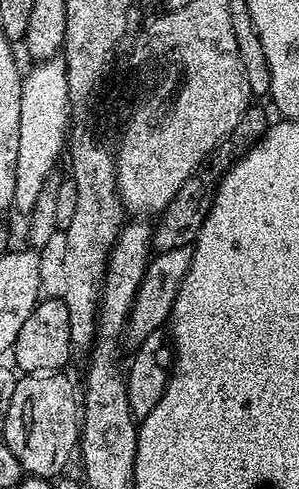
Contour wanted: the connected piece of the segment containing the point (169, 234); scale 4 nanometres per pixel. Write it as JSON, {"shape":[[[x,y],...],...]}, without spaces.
{"shape":[[[247,108],[245,115],[237,119],[237,127],[229,131],[227,140],[220,141],[219,146],[195,168],[193,175],[189,175],[189,179],[181,183],[181,191],[177,191],[177,195],[173,195],[170,203],[163,208],[162,213],[158,214],[156,221],[159,222],[154,222],[151,231],[151,244],[155,253],[174,251],[175,248],[186,245],[194,246],[197,235],[213,207],[213,199],[223,182],[223,176],[235,166],[239,158],[244,157],[267,134],[269,128],[267,113],[263,109],[255,108]]]}

